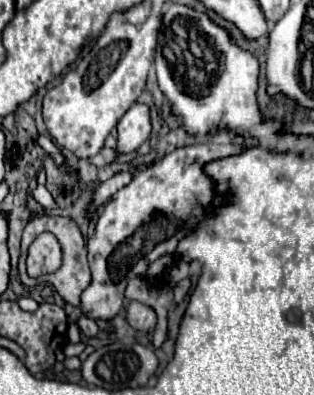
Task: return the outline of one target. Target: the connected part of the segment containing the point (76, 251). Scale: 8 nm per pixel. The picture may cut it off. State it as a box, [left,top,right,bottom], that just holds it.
[18,215,92,307]

